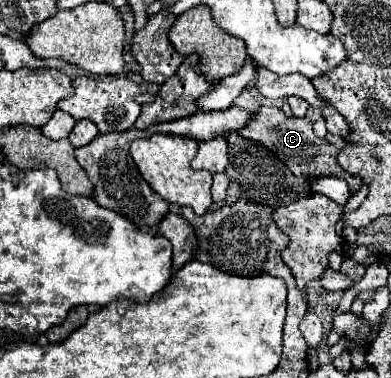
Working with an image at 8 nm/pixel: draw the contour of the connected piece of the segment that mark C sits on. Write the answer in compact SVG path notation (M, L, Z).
M260 107L258 115L254 119L254 123L250 123L250 127L244 127L240 131L242 137L258 141L262 145L266 145L270 151L274 151L278 155L278 159L284 161L284 165L296 175L296 177L306 177L306 179L318 179L318 177L340 177L348 183L348 187L356 193L362 185L362 179L358 175L350 175L346 173L338 161L336 155L340 153L338 147L334 147L332 143L328 143L326 139L320 139L314 135L312 123L308 119L298 119L292 117L288 119L280 109L276 107Z

